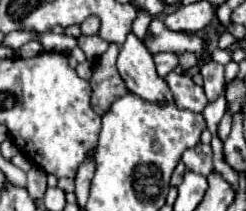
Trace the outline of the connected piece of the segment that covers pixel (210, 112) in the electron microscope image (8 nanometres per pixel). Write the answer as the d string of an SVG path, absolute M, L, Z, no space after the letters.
M225 89L214 103L208 103L206 109L202 111L202 115L204 115L206 123L208 123L208 131L212 135L216 133L216 127L218 127L218 123L220 123L220 119L222 119L224 113L226 113Z

